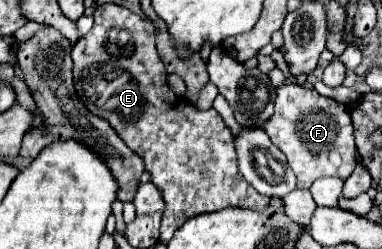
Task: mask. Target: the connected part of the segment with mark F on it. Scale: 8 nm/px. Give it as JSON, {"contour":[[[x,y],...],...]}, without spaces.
{"contour":[[[282,85],[276,89],[274,113],[266,121],[264,131],[270,135],[272,143],[286,153],[290,169],[298,177],[298,189],[308,189],[320,177],[338,177],[346,181],[356,167],[356,129],[350,121],[348,107],[306,87]]]}

